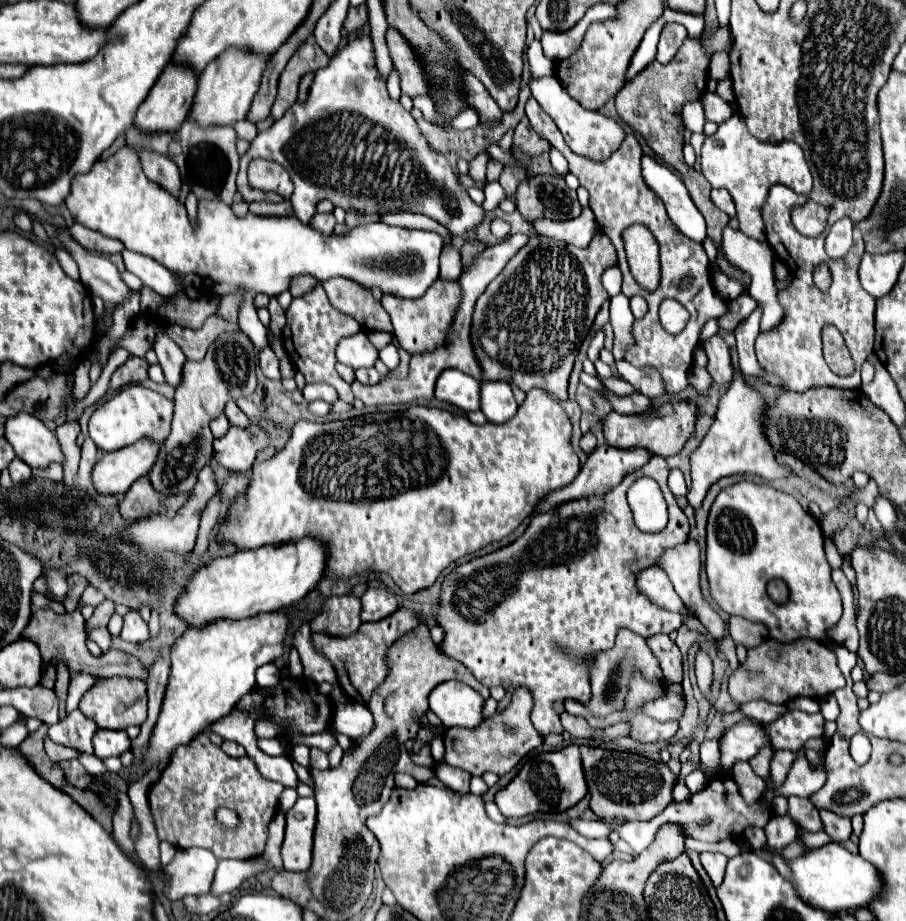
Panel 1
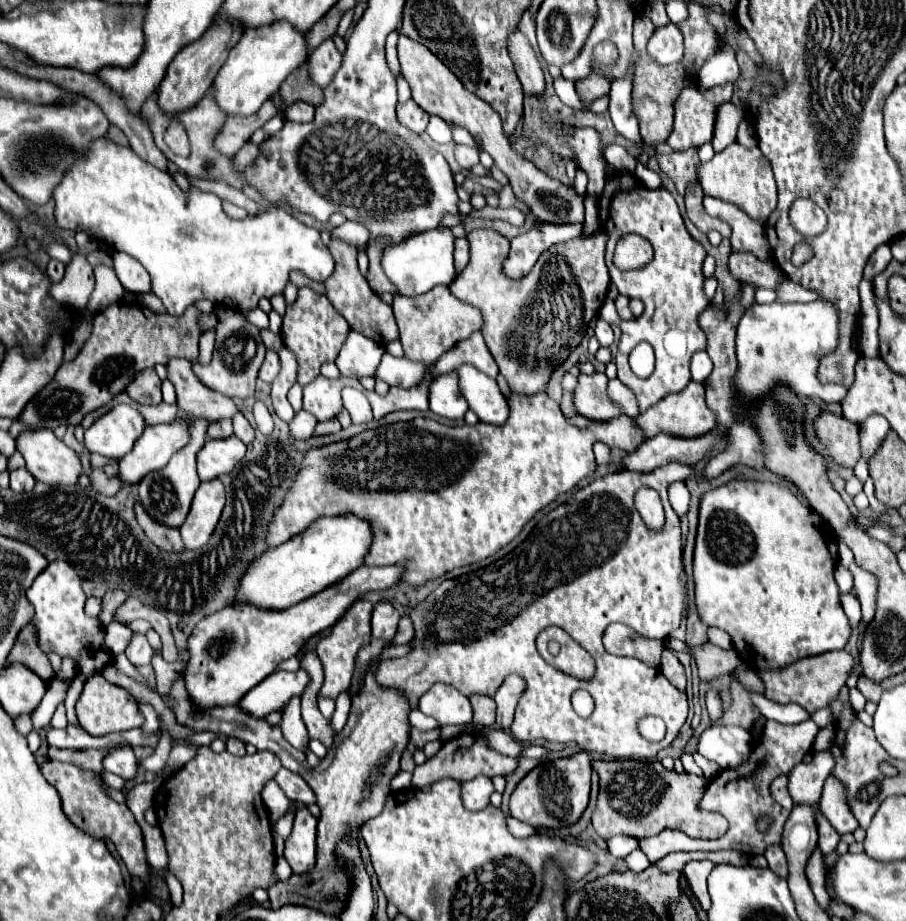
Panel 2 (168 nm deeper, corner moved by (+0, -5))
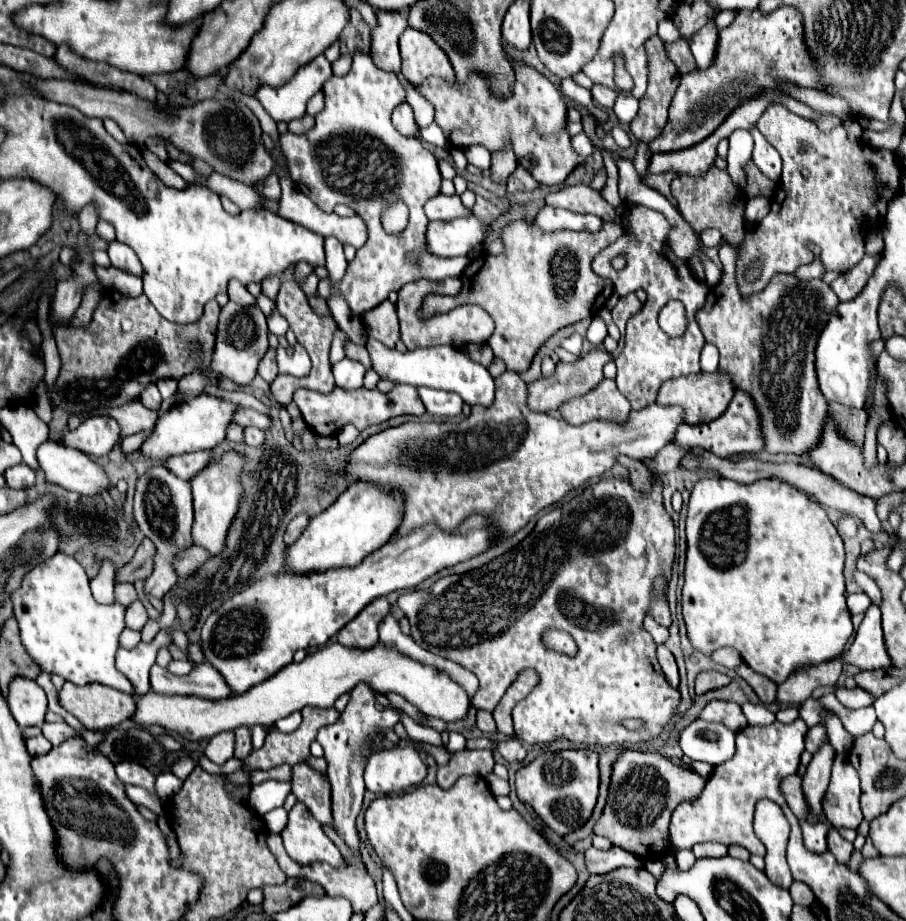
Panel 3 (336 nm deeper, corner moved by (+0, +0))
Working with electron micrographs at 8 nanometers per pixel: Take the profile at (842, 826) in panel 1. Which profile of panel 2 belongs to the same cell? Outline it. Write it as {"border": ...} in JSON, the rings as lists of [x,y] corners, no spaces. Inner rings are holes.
{"border":[[[828,777],[820,803],[818,803],[820,811],[824,813],[824,817],[830,821],[830,825],[840,833],[852,833],[858,827],[858,821],[852,817],[852,811],[846,803],[846,795],[844,795],[844,787],[838,779]]]}

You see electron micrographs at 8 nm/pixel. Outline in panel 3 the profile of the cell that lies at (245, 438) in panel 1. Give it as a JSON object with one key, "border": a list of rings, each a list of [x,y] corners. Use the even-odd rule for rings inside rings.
{"border":[[[200,450],[200,452],[188,452],[188,454],[180,454],[180,456],[170,456],[168,460],[164,460],[164,466],[178,478],[182,480],[190,480],[194,478],[208,462],[210,462],[210,452],[208,450]]]}

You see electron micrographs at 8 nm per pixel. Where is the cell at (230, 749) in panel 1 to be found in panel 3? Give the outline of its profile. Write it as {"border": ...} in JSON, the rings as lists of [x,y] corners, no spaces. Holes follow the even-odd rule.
{"border":[[[236,728],[234,734],[236,734],[234,758],[244,760],[244,758],[250,756],[250,752],[252,752],[252,736],[250,736],[250,730],[248,730],[248,728]]]}

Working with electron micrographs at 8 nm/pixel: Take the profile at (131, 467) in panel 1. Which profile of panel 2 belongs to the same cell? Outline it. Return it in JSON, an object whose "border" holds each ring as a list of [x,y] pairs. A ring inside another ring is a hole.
{"border":[[[174,419],[164,425],[148,425],[136,447],[118,463],[118,479],[126,485],[136,485],[144,475],[162,469],[168,459],[188,443],[186,423]]]}

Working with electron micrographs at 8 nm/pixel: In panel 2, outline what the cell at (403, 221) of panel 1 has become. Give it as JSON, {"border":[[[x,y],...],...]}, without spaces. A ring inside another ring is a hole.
{"border":[[[346,221],[344,225],[340,225],[332,231],[332,237],[340,237],[340,239],[348,241],[350,245],[358,247],[358,245],[364,245],[370,239],[370,231],[356,221]]]}

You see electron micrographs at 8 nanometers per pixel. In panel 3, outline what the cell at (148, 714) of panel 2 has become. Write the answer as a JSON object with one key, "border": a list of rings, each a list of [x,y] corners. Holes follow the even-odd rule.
{"border":[[[56,552],[52,558],[26,572],[20,588],[12,592],[12,606],[22,646],[44,672],[58,674],[78,686],[98,682],[134,694],[128,678],[114,666],[118,636],[126,628],[126,608],[118,602],[110,606],[98,604],[92,598],[84,568],[72,556]]]}

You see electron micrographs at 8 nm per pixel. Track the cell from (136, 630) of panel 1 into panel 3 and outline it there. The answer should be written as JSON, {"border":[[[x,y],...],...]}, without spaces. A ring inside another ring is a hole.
{"border":[[[162,630],[154,638],[154,642],[150,642],[150,644],[140,642],[132,650],[118,648],[118,652],[116,652],[116,670],[120,674],[128,676],[128,680],[136,688],[136,698],[144,696],[150,690],[148,672],[150,672],[152,664],[156,662],[156,652],[158,652],[158,648],[168,648],[170,642],[172,640],[168,636],[168,630]]]}

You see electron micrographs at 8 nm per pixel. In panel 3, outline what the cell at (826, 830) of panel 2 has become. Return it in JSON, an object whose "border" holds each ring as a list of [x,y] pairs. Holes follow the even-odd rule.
{"border":[[[830,828],[830,832],[828,832],[828,850],[836,856],[836,860],[848,864],[854,846],[852,846],[850,842],[846,842],[846,840],[836,832],[836,828]]]}

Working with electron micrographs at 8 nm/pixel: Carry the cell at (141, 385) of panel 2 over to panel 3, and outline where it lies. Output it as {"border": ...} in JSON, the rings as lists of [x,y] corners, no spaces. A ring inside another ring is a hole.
{"border":[[[148,384],[148,388],[142,392],[140,396],[140,402],[148,408],[148,410],[160,410],[160,404],[162,404],[162,396],[156,388],[156,384]]]}

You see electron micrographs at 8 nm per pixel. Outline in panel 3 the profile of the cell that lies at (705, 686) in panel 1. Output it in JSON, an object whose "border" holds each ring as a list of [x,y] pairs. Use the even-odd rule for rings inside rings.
{"border":[[[712,700],[702,712],[700,712],[700,720],[706,722],[720,722],[726,728],[730,728],[732,732],[742,730],[748,722],[744,718],[744,712],[738,704],[734,702],[720,702],[720,700]]]}

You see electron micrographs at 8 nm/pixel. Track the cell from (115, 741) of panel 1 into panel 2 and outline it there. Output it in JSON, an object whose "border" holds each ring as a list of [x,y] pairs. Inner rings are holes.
{"border":[[[120,747],[104,757],[104,769],[120,775],[122,779],[132,779],[136,775],[136,757],[132,747]]]}

